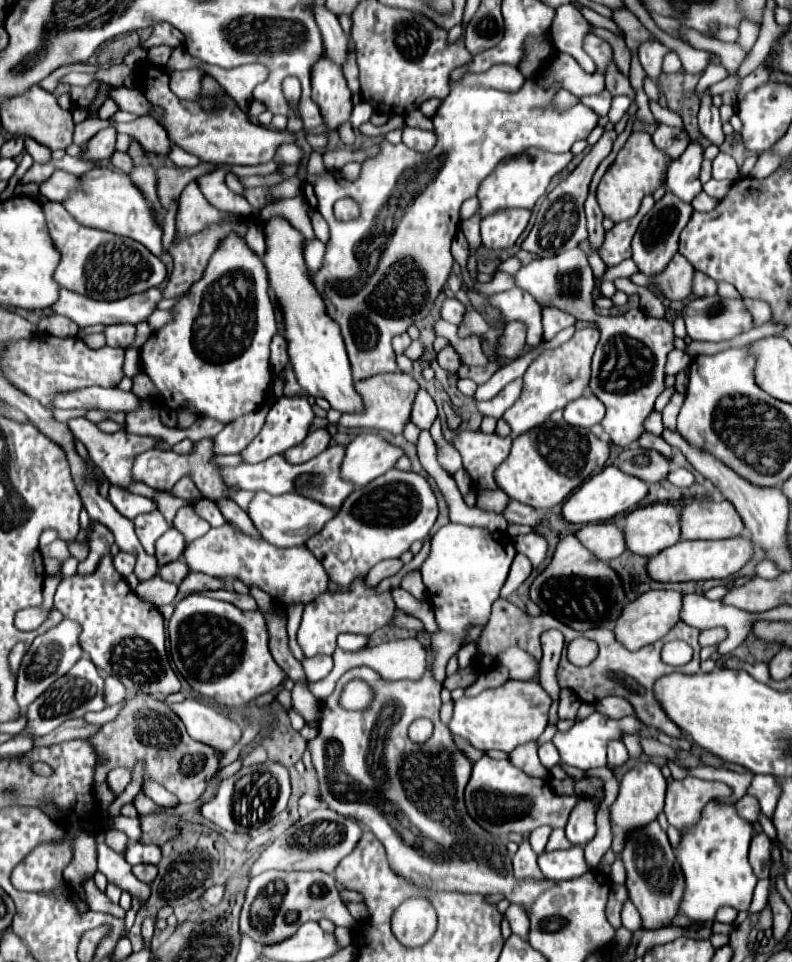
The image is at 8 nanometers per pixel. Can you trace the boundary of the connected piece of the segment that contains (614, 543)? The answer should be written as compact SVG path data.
M613 522L587 524L579 532L575 532L575 538L589 552L595 552L595 556L599 556L599 560L613 560L615 556L621 556L625 552L623 530L619 526L615 526Z

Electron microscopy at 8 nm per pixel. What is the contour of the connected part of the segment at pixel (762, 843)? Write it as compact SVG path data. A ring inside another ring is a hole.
M755 834L749 848L749 860L751 868L755 870L755 876L759 880L769 878L769 866L771 866L771 842L767 834Z

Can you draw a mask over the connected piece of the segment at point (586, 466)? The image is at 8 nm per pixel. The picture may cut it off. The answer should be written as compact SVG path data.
M551 420L543 426L513 438L509 456L495 470L497 486L509 496L531 508L553 508L561 504L591 474L603 470L609 458L609 444L601 442L585 428L573 428Z

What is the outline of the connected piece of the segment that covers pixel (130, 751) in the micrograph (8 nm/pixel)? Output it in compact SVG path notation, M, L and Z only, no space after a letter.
M153 696L131 698L121 714L107 722L89 742L95 746L97 754L107 758L107 762L95 770L95 784L103 782L107 772L115 766L127 766L133 770L135 762L141 758L145 760L145 778L161 782L179 798L179 802L195 802L205 792L207 780L219 770L219 752L193 740L173 710Z

